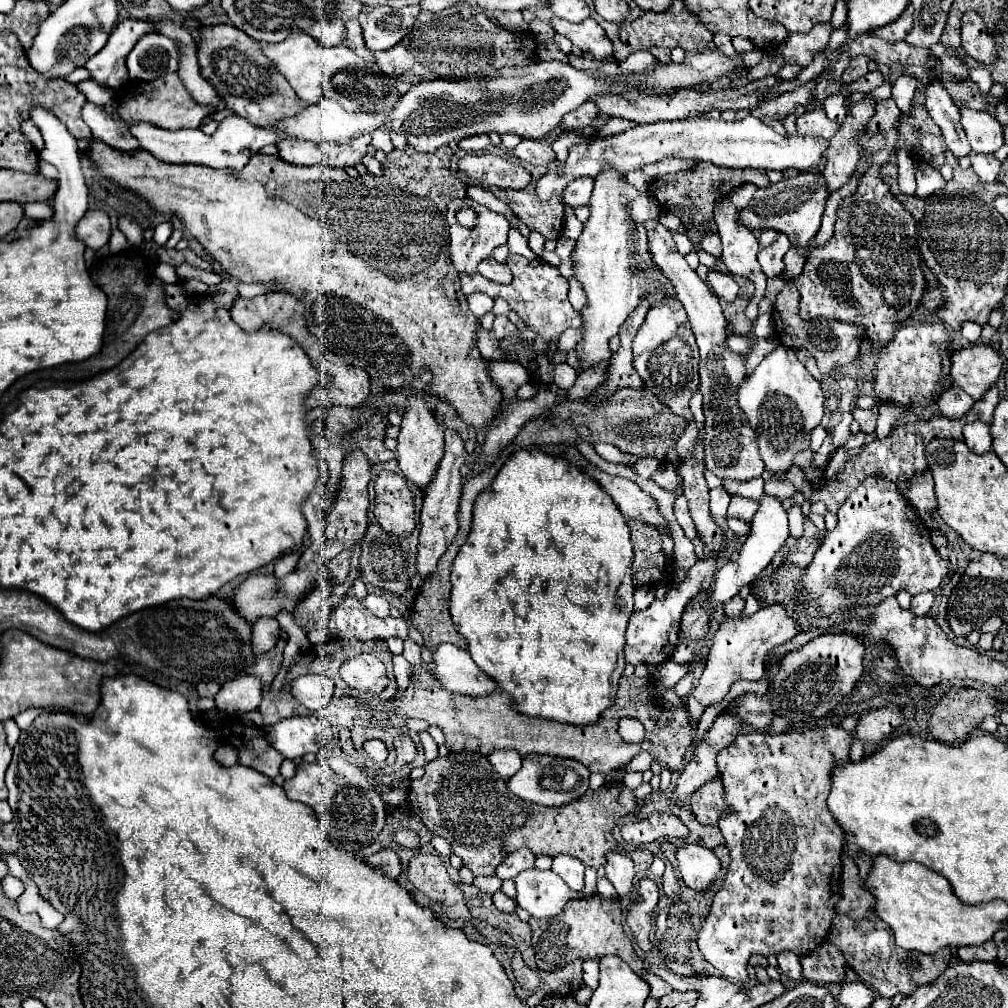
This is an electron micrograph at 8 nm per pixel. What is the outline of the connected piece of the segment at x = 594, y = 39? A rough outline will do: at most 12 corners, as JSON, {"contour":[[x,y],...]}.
{"contour":[[593,18],[551,22],[555,32],[595,60],[613,56],[613,42]]}

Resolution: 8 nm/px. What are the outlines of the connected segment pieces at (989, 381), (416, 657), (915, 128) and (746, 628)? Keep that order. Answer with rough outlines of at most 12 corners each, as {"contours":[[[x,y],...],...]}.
{"contours":[[[993,346],[951,354],[951,378],[979,400],[1001,376]],[[405,640],[403,656],[413,668],[423,664],[419,644]],[[923,106],[903,114],[897,148],[921,146],[921,160],[941,168],[945,142]],[[783,604],[727,618],[685,704],[697,722],[799,632]]]}

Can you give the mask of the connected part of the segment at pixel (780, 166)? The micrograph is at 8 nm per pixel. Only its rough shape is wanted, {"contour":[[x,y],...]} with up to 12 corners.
{"contour":[[759,118],[633,126],[569,148],[572,181],[667,156],[809,172],[829,140]]}

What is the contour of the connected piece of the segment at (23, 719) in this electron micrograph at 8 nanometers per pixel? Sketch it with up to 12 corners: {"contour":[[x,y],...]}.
{"contour":[[37,708],[17,714],[15,724],[25,730],[35,716],[43,712],[57,712],[61,708]]}

